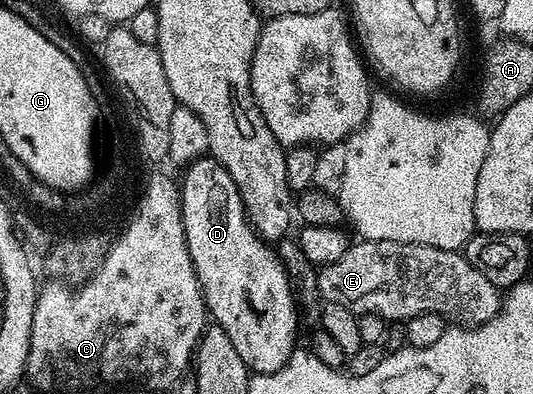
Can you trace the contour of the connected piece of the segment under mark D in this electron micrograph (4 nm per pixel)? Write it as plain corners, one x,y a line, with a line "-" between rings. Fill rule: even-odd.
212,158
193,160
184,172
185,177
179,180
181,217
197,281
201,284
201,293
205,295
208,315
217,319
214,320
216,327
227,330
227,338
231,338
239,358
243,358
250,373
277,372
298,347
299,305
289,284
288,274
276,251
249,225
239,190
235,182
231,182
231,174
227,174
219,161

